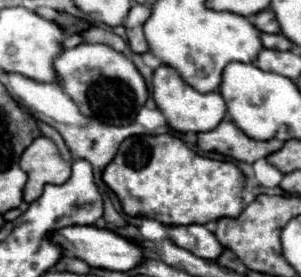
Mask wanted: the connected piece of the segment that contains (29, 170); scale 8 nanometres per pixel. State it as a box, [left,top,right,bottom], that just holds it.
[20,136,72,204]

